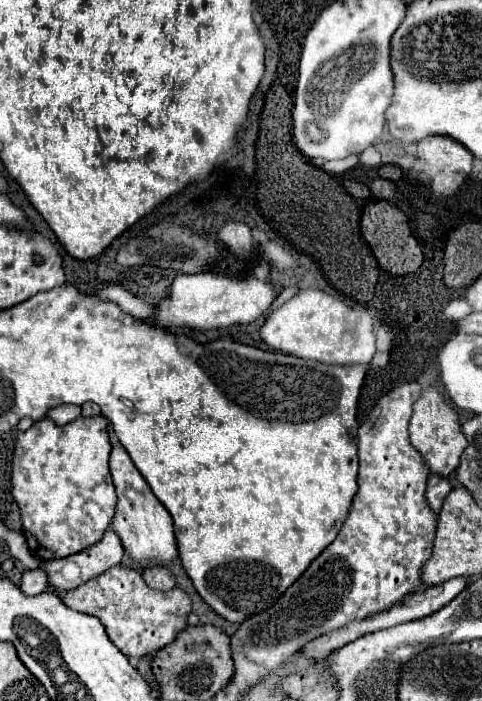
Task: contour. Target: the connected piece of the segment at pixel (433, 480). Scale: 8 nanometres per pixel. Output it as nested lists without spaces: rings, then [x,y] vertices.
[[[431,475],[427,479],[427,505],[431,507],[433,513],[439,513],[441,511],[441,505],[443,505],[443,499],[449,495],[451,491],[451,485],[449,485],[449,479],[443,479],[439,475]]]

